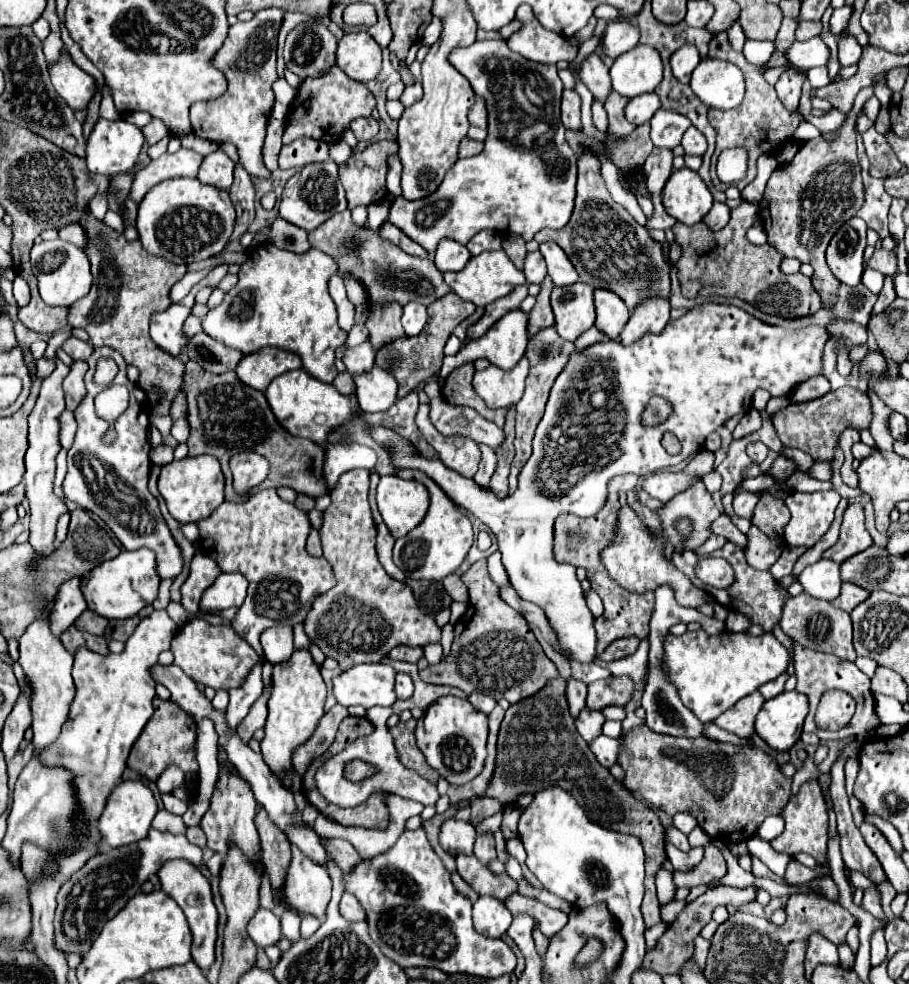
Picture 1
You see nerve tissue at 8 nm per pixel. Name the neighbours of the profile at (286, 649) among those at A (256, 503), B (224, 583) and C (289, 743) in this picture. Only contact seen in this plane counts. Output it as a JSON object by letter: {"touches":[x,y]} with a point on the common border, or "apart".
{"A":{"touches":[264,631]},"B":"apart","C":{"touches":[285,661]}}

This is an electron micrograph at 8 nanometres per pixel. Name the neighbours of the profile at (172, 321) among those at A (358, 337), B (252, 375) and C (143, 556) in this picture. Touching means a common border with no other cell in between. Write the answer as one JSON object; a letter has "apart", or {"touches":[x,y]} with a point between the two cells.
{"A":"apart","B":"apart","C":"apart"}

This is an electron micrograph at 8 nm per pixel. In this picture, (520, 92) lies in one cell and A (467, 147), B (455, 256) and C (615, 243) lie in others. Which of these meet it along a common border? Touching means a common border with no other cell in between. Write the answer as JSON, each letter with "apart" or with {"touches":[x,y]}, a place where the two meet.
{"A":{"touches":[474,155]},"B":{"touches":[447,238]},"C":{"touches":[573,206]}}

